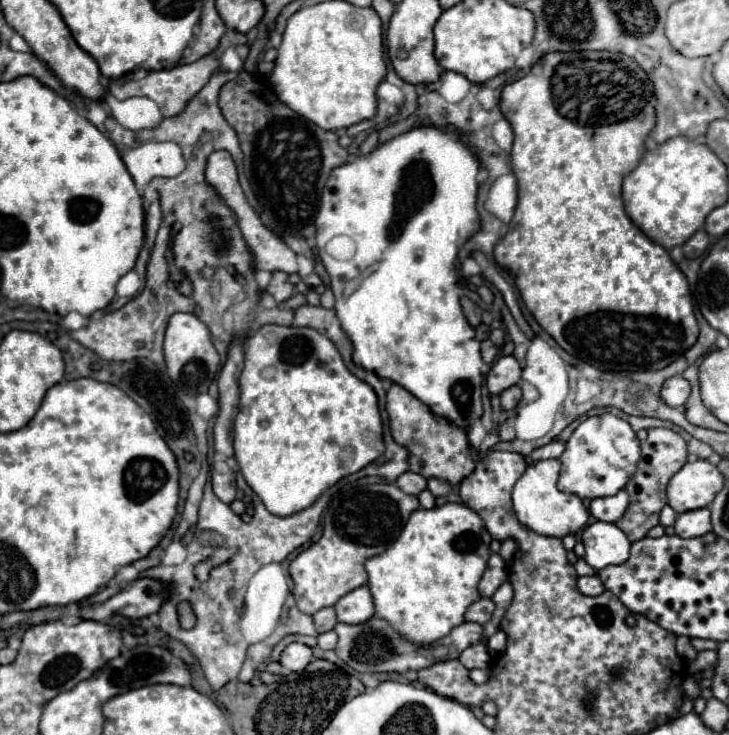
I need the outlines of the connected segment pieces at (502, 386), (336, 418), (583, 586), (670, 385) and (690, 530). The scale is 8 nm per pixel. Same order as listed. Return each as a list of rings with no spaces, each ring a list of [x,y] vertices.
[[[513,355],[499,357],[493,363],[491,373],[487,375],[487,389],[491,395],[501,395],[505,389],[517,385],[519,379],[521,379],[521,365],[517,363],[517,359]]]
[[[265,325],[261,327],[253,337],[245,341],[245,367],[239,377],[239,387],[241,387],[241,403],[239,403],[239,413],[235,417],[235,439],[233,439],[233,449],[235,449],[235,459],[239,463],[241,475],[245,477],[247,485],[259,495],[259,499],[265,503],[267,511],[279,517],[287,517],[293,513],[299,513],[301,509],[307,509],[317,501],[317,497],[327,491],[331,485],[335,485],[341,477],[357,473],[371,461],[375,461],[379,455],[383,455],[385,445],[383,445],[383,435],[381,435],[381,415],[377,407],[377,395],[373,387],[359,377],[355,377],[343,363],[337,347],[333,345],[331,339],[327,339],[323,333],[311,327],[281,327],[281,325]]]
[[[585,575],[577,579],[577,589],[583,595],[601,595],[605,591],[605,587],[601,585],[601,579],[597,575]]]
[[[675,375],[675,377],[671,377],[671,379],[667,379],[663,383],[661,399],[669,407],[683,407],[687,403],[687,399],[689,399],[689,393],[691,393],[689,381],[683,379],[681,375]]]
[[[695,509],[695,511],[685,511],[677,517],[675,523],[675,533],[679,537],[701,537],[711,531],[711,511],[705,509]]]

